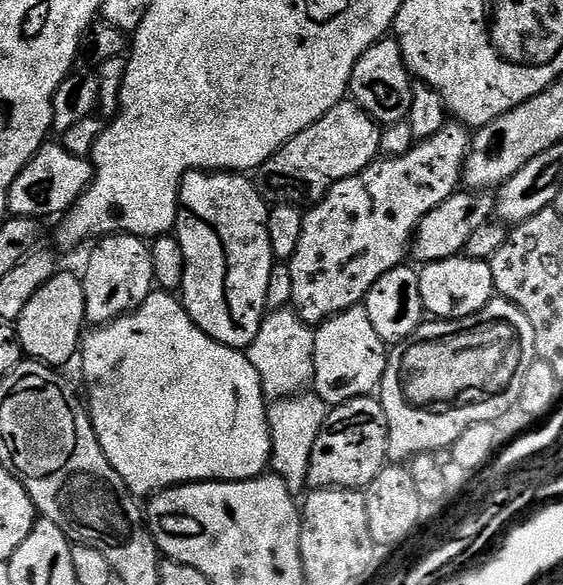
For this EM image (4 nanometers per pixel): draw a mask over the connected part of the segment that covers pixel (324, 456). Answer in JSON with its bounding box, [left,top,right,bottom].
[307,396,390,490]

